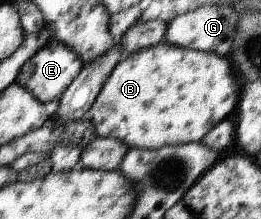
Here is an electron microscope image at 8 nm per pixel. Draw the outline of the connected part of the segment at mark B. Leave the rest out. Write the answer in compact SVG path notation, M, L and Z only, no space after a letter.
M163 41L124 56L104 81L87 116L94 125L97 137L120 139L129 148L154 150L167 144L201 142L218 123L233 115L242 87L243 80L238 77L229 56L182 48Z

